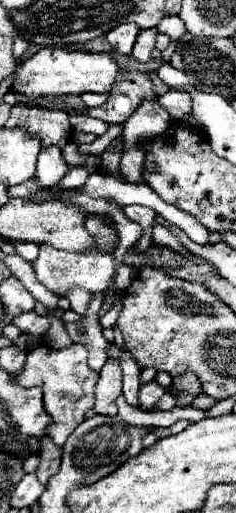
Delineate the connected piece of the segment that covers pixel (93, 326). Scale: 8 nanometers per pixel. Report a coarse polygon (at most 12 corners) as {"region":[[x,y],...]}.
{"region":[[94,293],[84,319],[68,323],[74,343],[88,349],[88,365],[100,371],[108,341],[98,313],[104,293]]}

